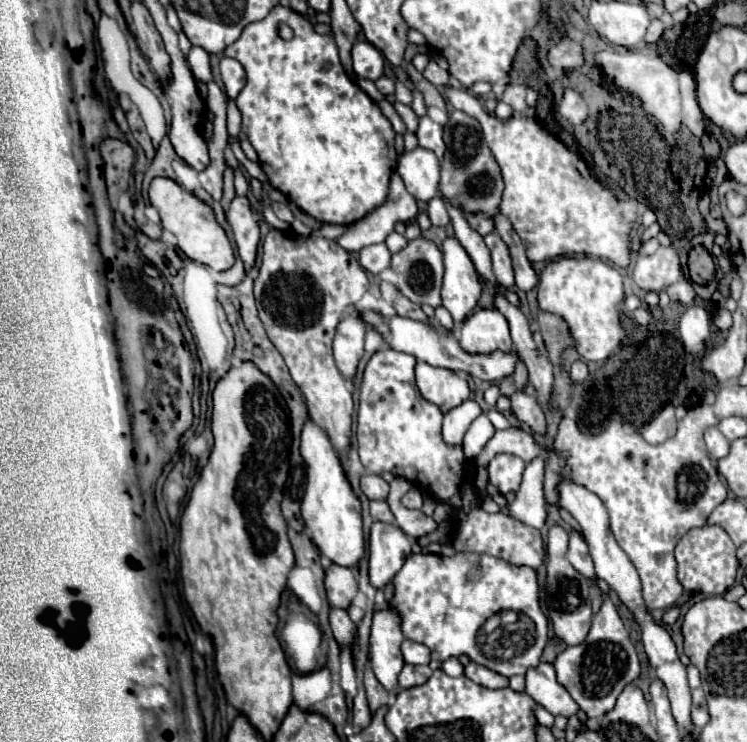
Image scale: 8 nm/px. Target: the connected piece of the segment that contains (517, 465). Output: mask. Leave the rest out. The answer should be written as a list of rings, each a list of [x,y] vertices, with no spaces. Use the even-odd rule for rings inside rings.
[[[501,453],[501,455],[497,455],[497,457],[487,465],[489,483],[491,483],[501,495],[513,493],[513,491],[517,491],[519,485],[521,485],[523,469],[525,469],[525,463],[523,463],[519,457],[509,455],[509,453]]]

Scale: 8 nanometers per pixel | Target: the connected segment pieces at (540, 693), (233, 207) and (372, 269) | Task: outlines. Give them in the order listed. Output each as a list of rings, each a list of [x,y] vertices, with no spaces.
[[[539,663],[537,667],[529,669],[525,677],[525,691],[535,699],[535,703],[545,707],[551,715],[577,715],[579,705],[569,697],[569,691],[557,681],[555,667],[551,663]]]
[[[235,197],[227,207],[227,221],[233,229],[233,237],[237,243],[237,253],[243,259],[245,267],[255,263],[257,245],[259,245],[259,223],[249,207],[247,197]]]
[[[385,243],[367,245],[359,251],[359,263],[369,273],[375,273],[375,275],[381,273],[385,267],[389,267],[389,261],[391,261],[391,253]]]

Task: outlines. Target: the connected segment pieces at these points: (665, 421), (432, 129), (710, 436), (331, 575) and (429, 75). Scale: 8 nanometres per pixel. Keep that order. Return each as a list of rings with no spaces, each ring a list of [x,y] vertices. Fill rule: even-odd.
[[[667,405],[649,425],[645,425],[641,429],[641,435],[647,443],[651,445],[659,445],[665,439],[673,437],[677,431],[677,419],[675,419],[675,407]]]
[[[421,117],[419,129],[417,129],[417,139],[423,149],[433,151],[437,155],[437,159],[441,161],[441,157],[445,153],[445,143],[443,143],[443,127],[439,123],[431,121],[429,117]]]
[[[709,427],[705,431],[705,445],[709,449],[709,455],[715,459],[723,459],[729,453],[729,441],[717,427]]]
[[[331,565],[325,571],[325,589],[327,589],[327,599],[329,599],[331,607],[347,609],[351,605],[351,599],[357,593],[355,573],[347,567]]]
[[[429,61],[429,65],[427,65],[425,71],[423,71],[423,77],[425,77],[429,83],[433,83],[435,87],[443,87],[443,85],[447,85],[447,81],[449,81],[449,73],[447,73],[445,69],[441,69],[435,61]]]

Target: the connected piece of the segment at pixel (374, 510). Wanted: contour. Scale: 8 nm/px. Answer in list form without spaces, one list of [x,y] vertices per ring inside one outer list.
[[[371,501],[371,517],[375,521],[385,521],[385,523],[393,523],[393,513],[389,509],[389,505],[385,501]]]

